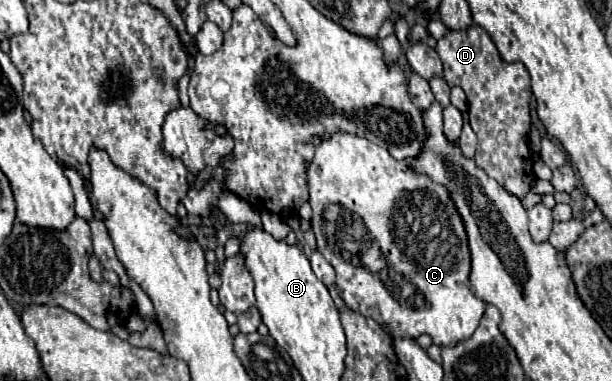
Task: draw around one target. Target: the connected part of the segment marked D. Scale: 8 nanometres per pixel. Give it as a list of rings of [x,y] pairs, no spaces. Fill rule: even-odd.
[[[471,24],[465,30],[459,32],[447,32],[441,40],[437,40],[435,52],[439,54],[443,62],[443,78],[449,86],[463,88],[467,102],[469,102],[469,124],[473,132],[477,134],[477,152],[475,152],[475,164],[487,172],[489,178],[497,180],[507,192],[521,198],[529,192],[531,184],[535,182],[533,164],[531,164],[531,152],[527,146],[527,134],[531,130],[531,114],[529,114],[529,102],[531,102],[531,86],[529,86],[529,72],[523,64],[507,64],[501,60],[491,36],[477,24]]]

